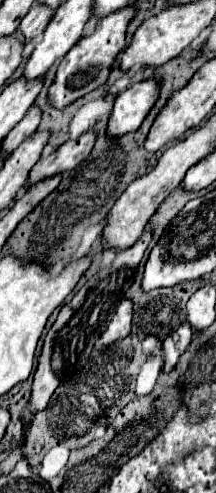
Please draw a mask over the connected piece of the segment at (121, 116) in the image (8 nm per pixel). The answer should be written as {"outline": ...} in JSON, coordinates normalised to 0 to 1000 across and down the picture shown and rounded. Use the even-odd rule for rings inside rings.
{"outline":[[[713,158],[657,162],[565,187],[519,219],[519,231],[500,239],[491,276],[574,276],[602,268],[630,268],[648,252],[667,247],[676,231],[713,215],[731,199],[731,166]]]}

